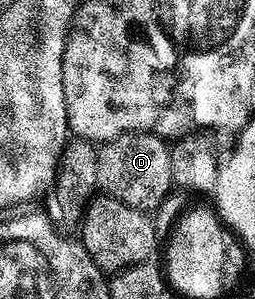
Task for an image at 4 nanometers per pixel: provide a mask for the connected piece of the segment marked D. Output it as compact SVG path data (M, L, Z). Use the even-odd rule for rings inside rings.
M124 133L113 141L106 141L97 149L99 179L102 194L114 197L127 207L152 214L165 201L169 189L174 188L171 173L170 146L153 133Z

